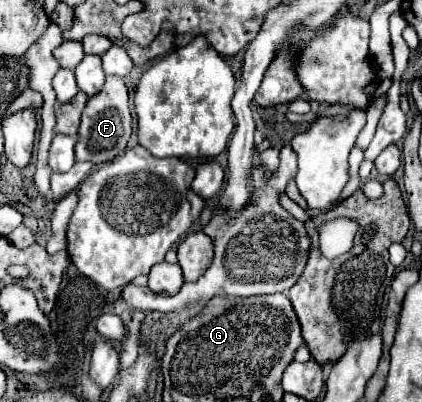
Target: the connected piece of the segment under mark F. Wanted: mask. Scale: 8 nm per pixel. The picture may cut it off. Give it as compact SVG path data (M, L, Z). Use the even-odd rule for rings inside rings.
M106 76L102 90L88 98L88 104L82 112L82 124L78 130L78 142L74 148L78 162L102 164L126 150L126 142L132 134L132 116L128 108L128 90L120 76Z

